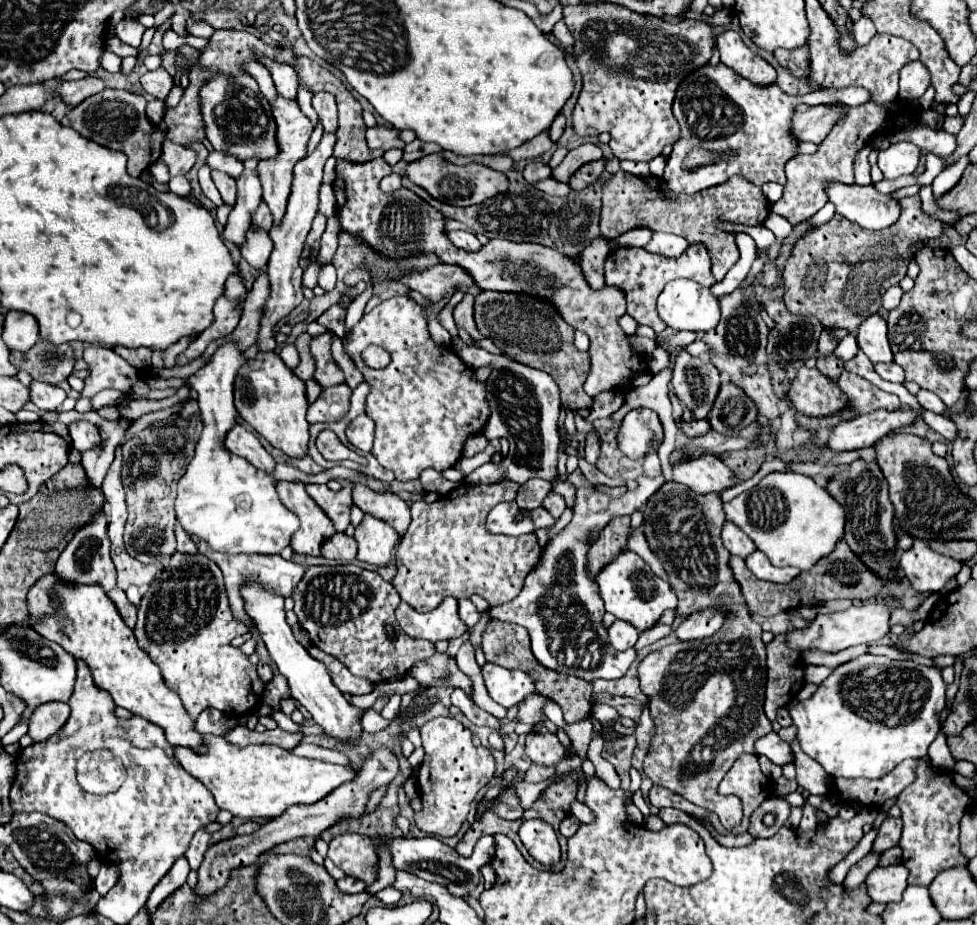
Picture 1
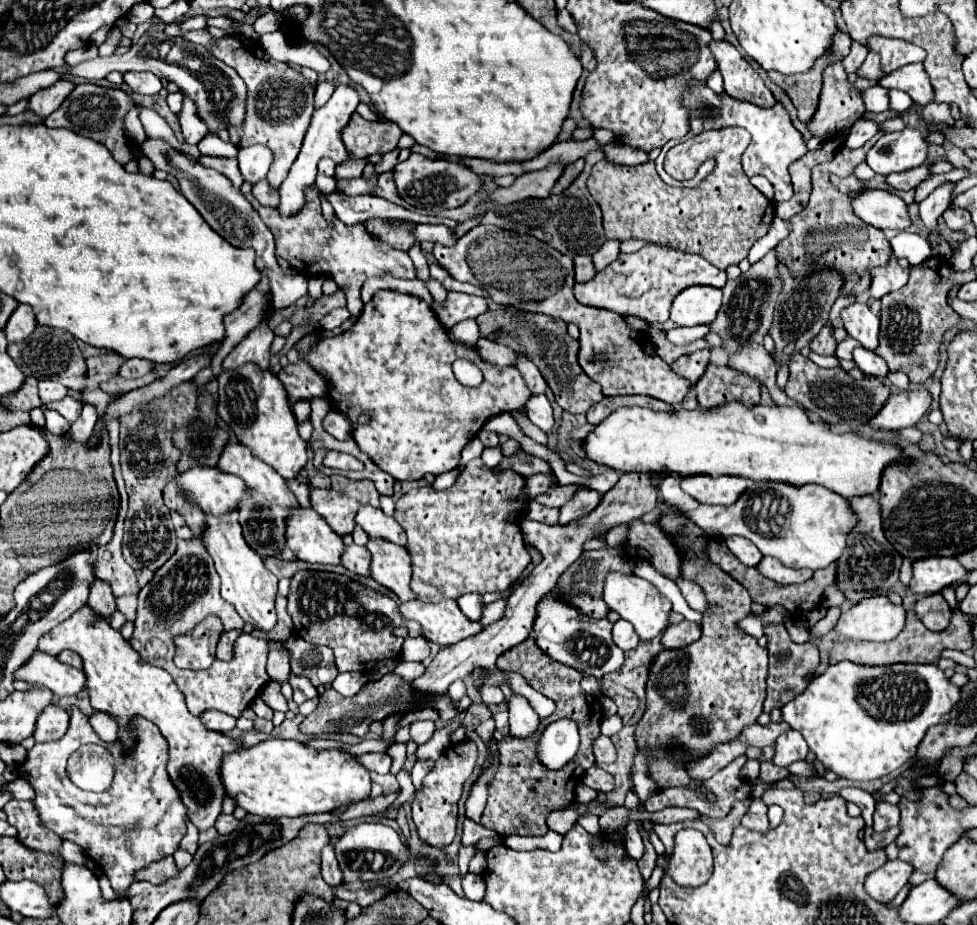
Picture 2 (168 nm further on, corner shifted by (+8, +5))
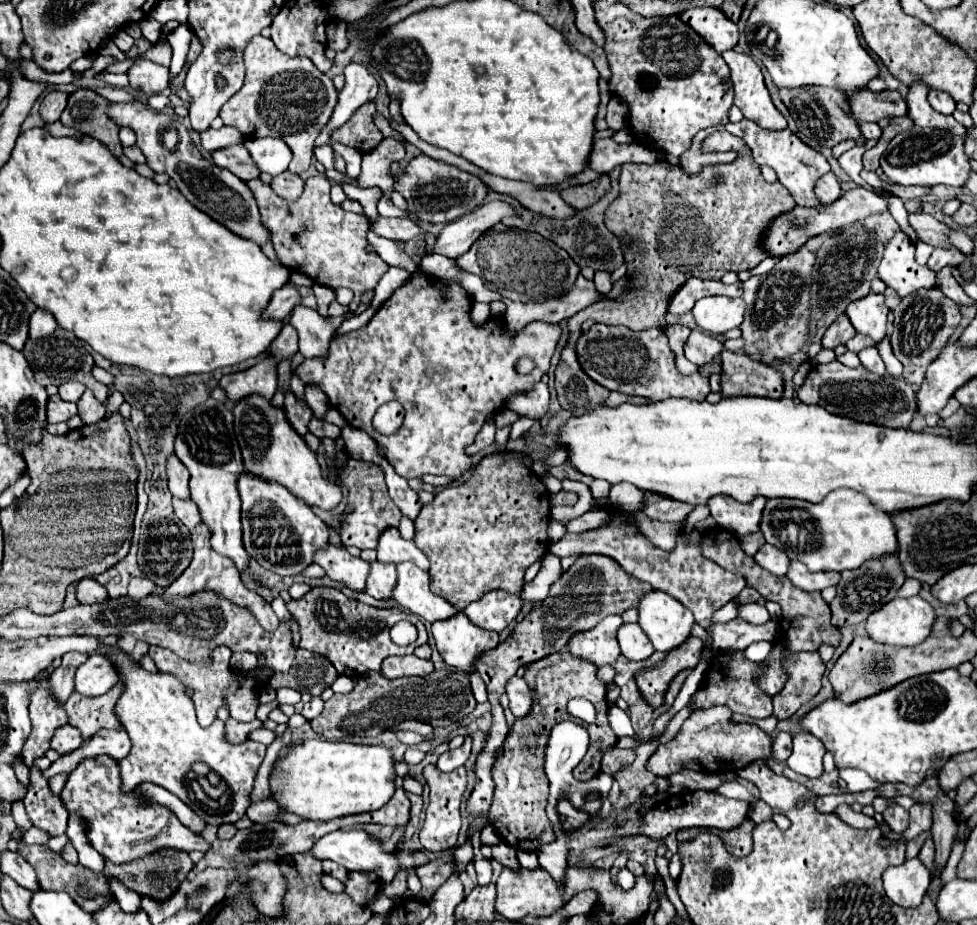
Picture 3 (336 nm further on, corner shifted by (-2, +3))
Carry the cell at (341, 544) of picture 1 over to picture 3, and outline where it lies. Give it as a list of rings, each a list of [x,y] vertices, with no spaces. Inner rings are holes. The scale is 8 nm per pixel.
[[[380,561],[370,563],[366,593],[376,599],[388,599],[392,587],[396,585],[396,569],[394,565],[384,565]]]

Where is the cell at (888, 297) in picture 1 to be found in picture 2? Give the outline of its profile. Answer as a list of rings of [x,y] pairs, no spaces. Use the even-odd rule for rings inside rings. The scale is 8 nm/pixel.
[[[892,253],[890,261],[882,267],[872,267],[870,269],[870,277],[872,277],[872,297],[882,299],[886,293],[898,291],[908,283],[910,277],[910,267],[900,267],[896,261],[896,255]]]

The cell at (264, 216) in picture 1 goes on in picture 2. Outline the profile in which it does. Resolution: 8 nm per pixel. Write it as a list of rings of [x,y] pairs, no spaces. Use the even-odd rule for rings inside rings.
[[[266,179],[258,181],[258,183],[254,185],[252,193],[254,193],[254,197],[256,197],[262,205],[278,207],[278,203],[280,203],[280,193],[278,193],[278,189],[274,189]]]

